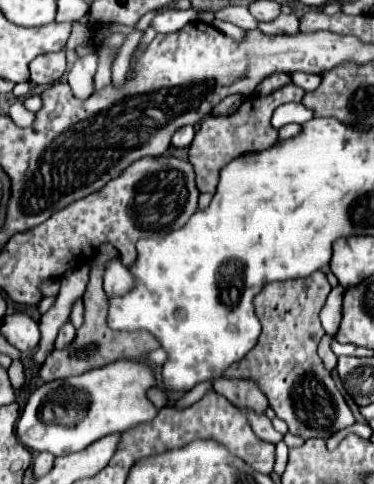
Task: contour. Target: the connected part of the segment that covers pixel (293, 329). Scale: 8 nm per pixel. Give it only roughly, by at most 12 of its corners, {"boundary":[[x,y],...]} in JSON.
{"boundary":[[322,271],[266,285],[262,335],[224,377],[254,379],[276,417],[326,441],[356,423],[316,353]]}

